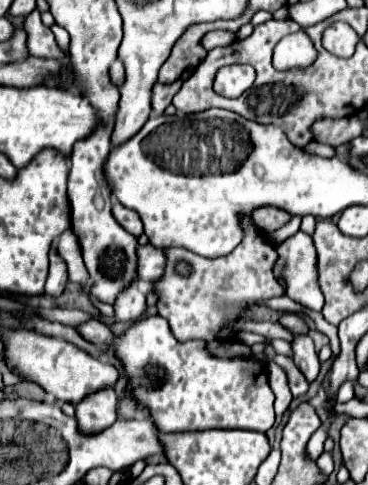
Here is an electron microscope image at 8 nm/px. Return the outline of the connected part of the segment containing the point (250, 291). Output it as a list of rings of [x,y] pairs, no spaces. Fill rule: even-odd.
[[[242,217],[240,227],[244,231],[244,237],[240,245],[226,257],[206,259],[180,247],[164,249],[164,255],[166,255],[164,275],[162,279],[152,283],[152,289],[158,295],[158,301],[156,301],[158,315],[168,321],[178,341],[190,341],[190,339],[220,341],[220,329],[224,329],[230,323],[236,323],[240,319],[240,313],[246,307],[264,299],[286,294],[286,290],[278,285],[272,271],[278,259],[276,247],[270,243],[266,233],[262,233],[254,225],[250,217]],[[180,259],[186,259],[192,265],[190,277],[180,277],[174,271],[174,265]]]

